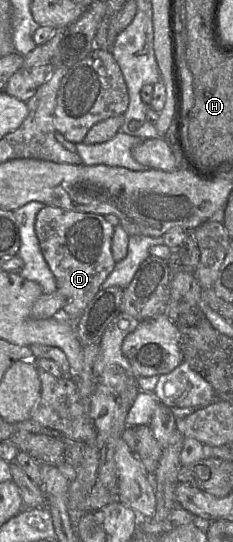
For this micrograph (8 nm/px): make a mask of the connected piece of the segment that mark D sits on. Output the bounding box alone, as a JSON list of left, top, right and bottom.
[35,205,116,322]

